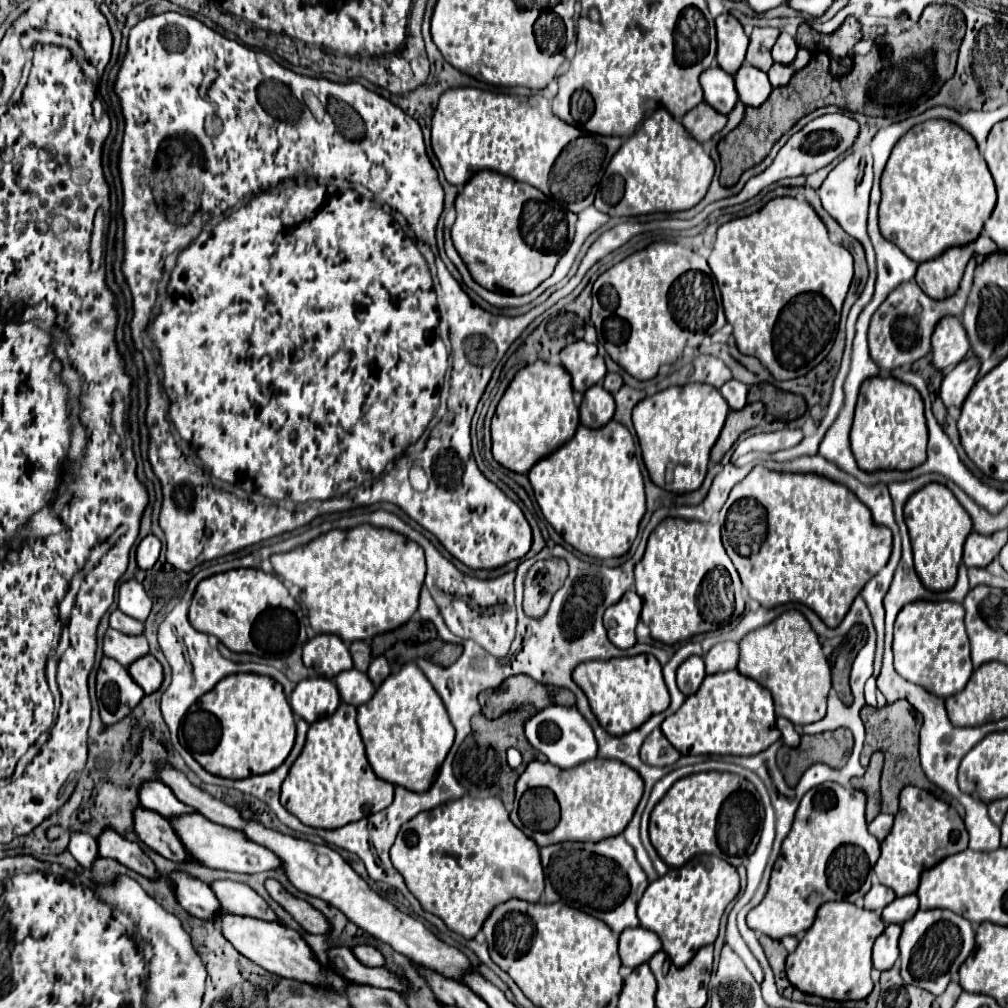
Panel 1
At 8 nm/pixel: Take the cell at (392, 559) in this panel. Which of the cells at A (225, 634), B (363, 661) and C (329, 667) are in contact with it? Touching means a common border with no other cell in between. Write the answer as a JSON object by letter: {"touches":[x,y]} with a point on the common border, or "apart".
{"A":{"touches":[282,580]},"B":{"touches":[359,640]},"C":{"touches":[334,635]}}

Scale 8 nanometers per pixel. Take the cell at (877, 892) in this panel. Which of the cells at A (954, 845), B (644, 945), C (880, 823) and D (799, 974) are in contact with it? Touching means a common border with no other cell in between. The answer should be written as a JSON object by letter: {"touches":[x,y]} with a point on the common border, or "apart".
{"A":{"touches":[887,886]},"B":"apart","C":"apart","D":{"touches":[869,909]}}

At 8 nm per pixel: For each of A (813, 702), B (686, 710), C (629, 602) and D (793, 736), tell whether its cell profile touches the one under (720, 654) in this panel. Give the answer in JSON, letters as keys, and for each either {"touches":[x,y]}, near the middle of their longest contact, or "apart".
{"A":{"touches":[738,656]},"B":{"touches":[721,671]},"C":"apart","D":"apart"}

